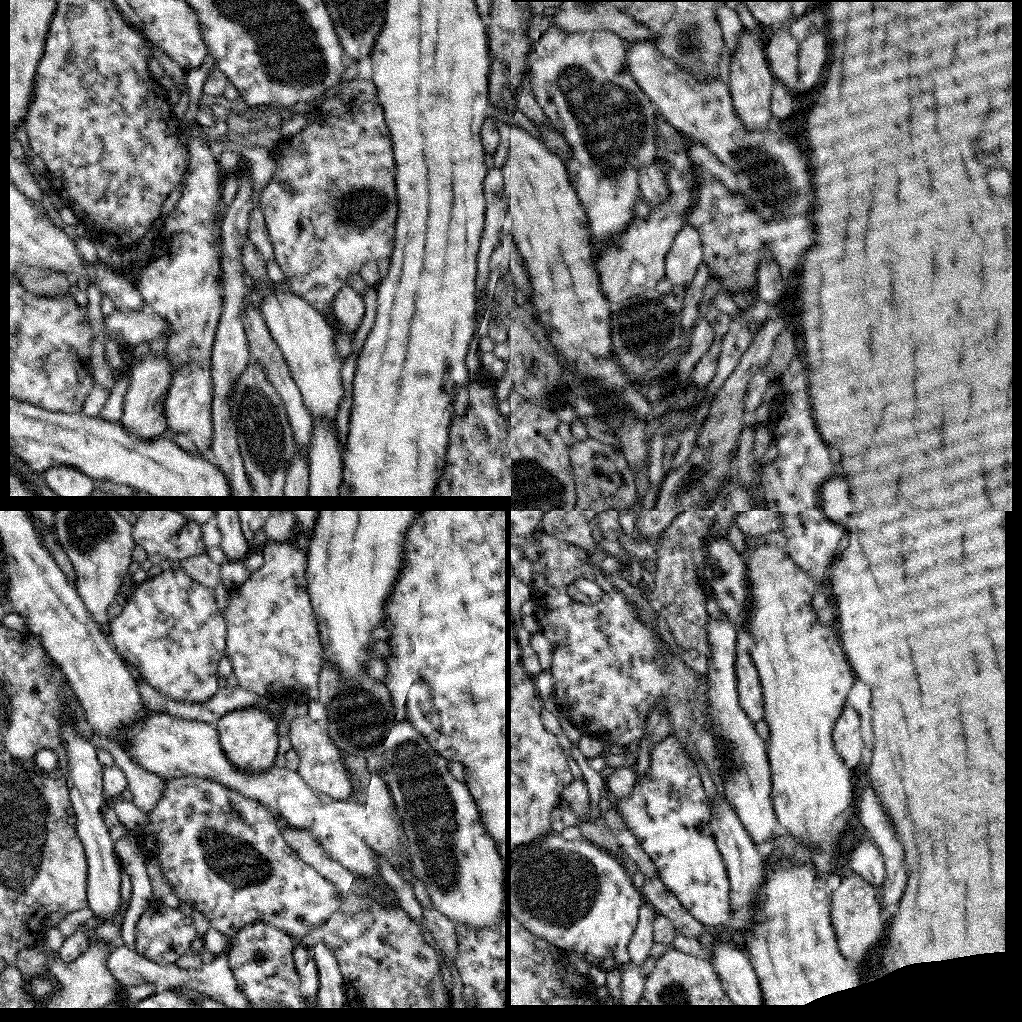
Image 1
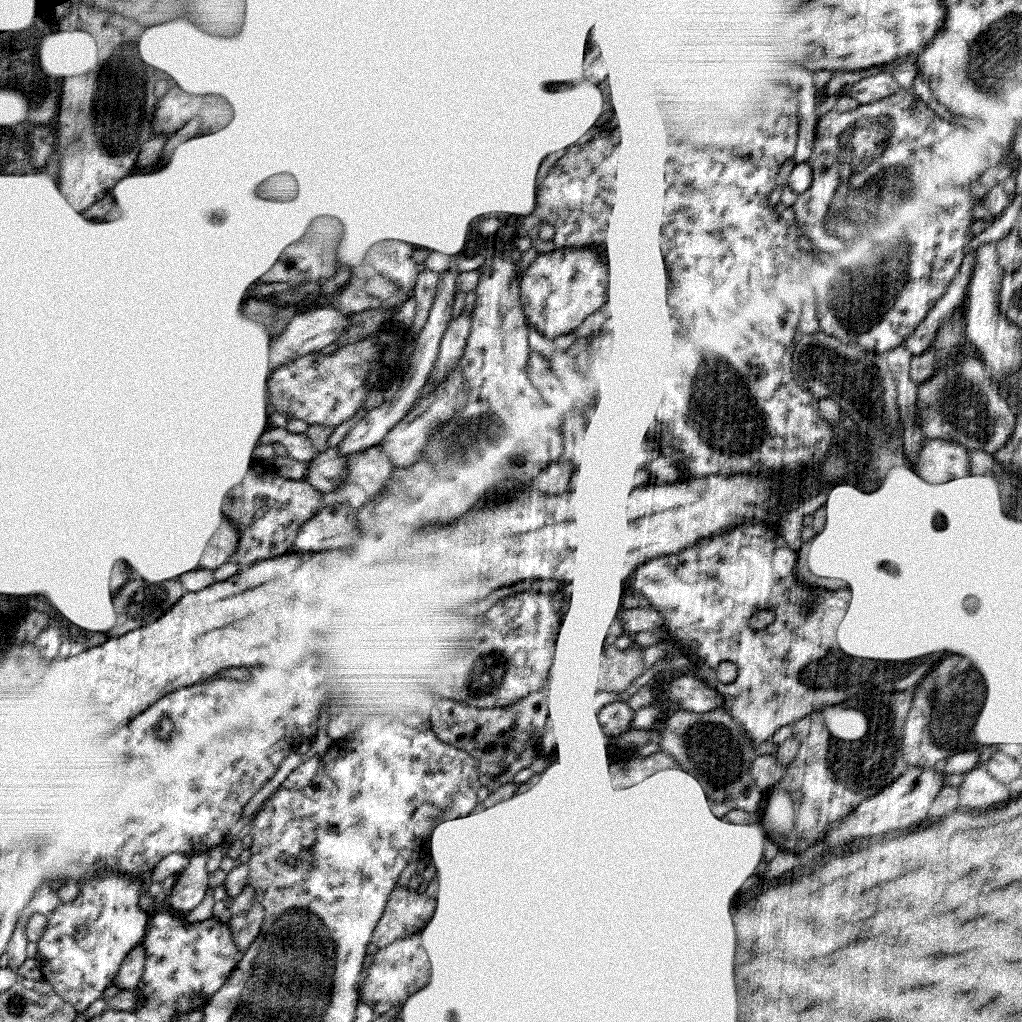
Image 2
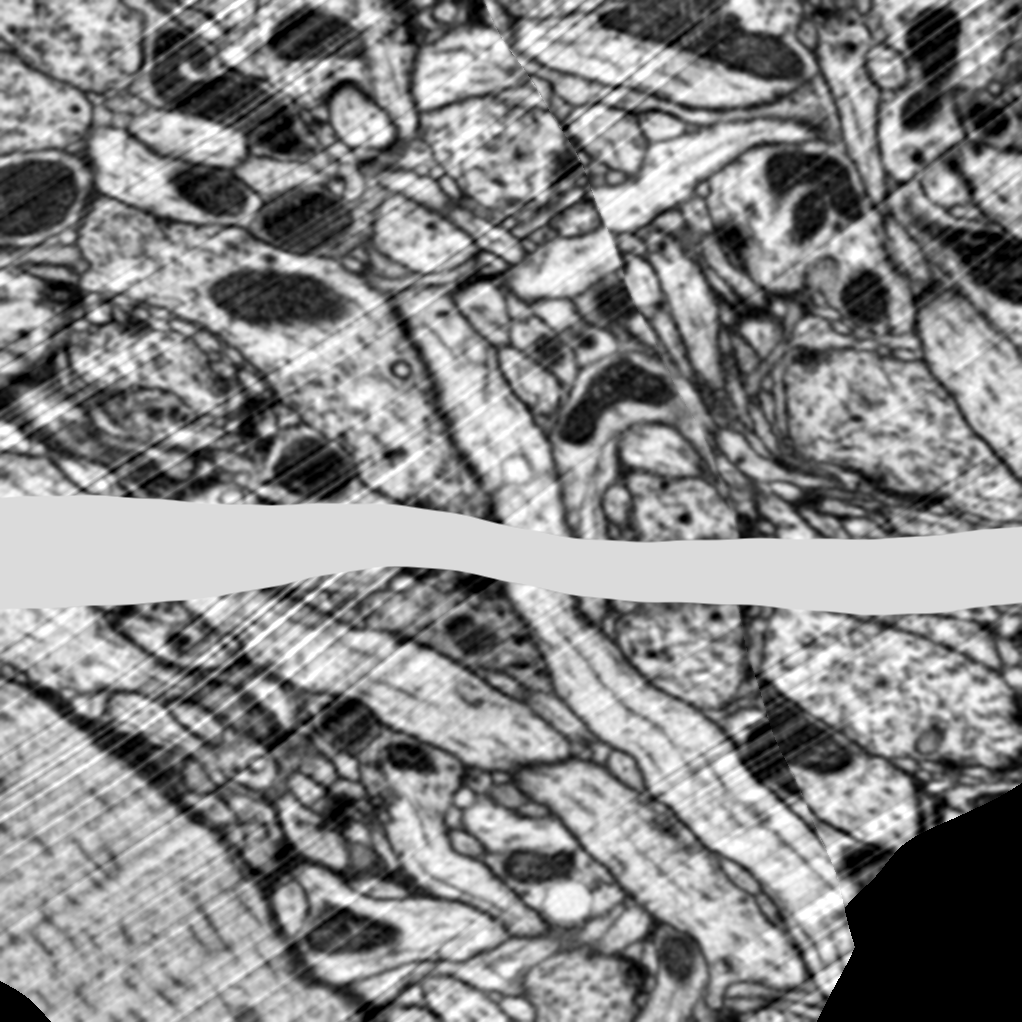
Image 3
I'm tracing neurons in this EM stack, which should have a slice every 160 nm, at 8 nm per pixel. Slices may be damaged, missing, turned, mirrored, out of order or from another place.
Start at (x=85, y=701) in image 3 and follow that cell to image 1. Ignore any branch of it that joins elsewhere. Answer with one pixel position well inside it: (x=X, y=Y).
(x=760, y=520)

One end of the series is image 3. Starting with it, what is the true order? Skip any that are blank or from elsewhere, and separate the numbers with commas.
3, 1, 2

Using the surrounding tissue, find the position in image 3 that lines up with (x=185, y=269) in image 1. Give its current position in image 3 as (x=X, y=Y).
(x=730, y=370)

